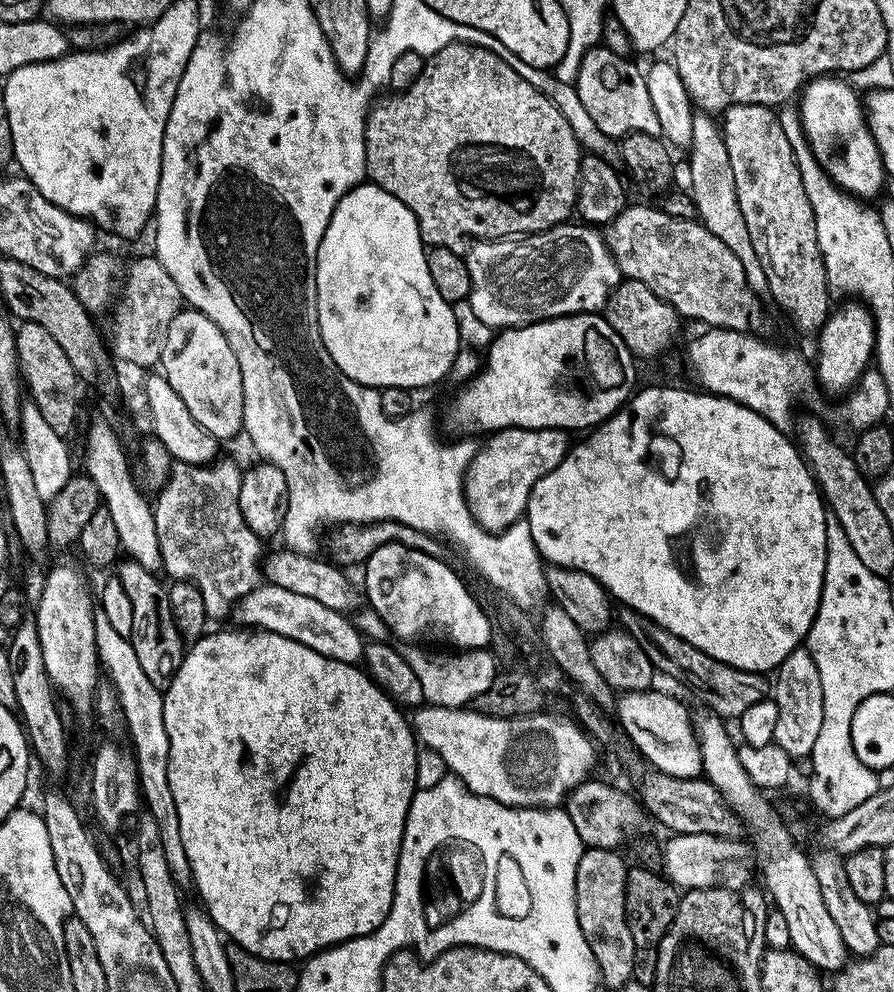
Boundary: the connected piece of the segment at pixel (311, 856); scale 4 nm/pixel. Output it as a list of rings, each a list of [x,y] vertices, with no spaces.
[[[236,630],[240,632],[212,632],[200,637],[185,651],[184,661],[178,666],[174,678],[164,692],[164,717],[166,718],[166,738],[170,738],[170,791],[174,794],[174,806],[178,806],[178,826],[182,826],[182,846],[186,846],[186,858],[190,862],[192,884],[200,895],[199,903],[203,905],[208,917],[216,923],[217,928],[231,943],[240,944],[250,954],[261,956],[267,960],[283,960],[285,962],[300,962],[309,956],[333,948],[336,944],[344,944],[348,940],[358,940],[369,936],[390,914],[390,906],[394,898],[394,882],[396,867],[402,846],[402,834],[406,826],[406,814],[410,810],[412,795],[418,791],[414,778],[414,766],[418,741],[409,717],[398,707],[395,700],[368,675],[363,667],[347,664],[334,658],[326,658],[318,654],[318,650],[310,650],[310,646],[302,646],[302,642],[294,642],[294,638],[286,638],[282,634],[262,632],[259,630]]]

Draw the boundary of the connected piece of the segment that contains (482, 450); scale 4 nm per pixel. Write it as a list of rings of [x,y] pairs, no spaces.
[[[502,428],[499,432],[491,433],[485,439],[488,441],[477,447],[476,457],[470,462],[462,478],[464,497],[476,523],[483,526],[487,532],[499,534],[521,519],[527,513],[532,487],[542,478],[546,478],[546,474],[550,474],[550,470],[554,470],[554,466],[558,466],[562,458],[566,458],[570,447],[568,436],[569,433],[563,428]]]

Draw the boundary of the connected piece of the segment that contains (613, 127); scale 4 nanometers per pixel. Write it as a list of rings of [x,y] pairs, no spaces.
[[[596,46],[580,60],[580,69],[574,77],[578,97],[602,134],[621,138],[631,132],[660,136],[658,114],[650,102],[650,90],[646,90],[644,72],[632,65],[627,56],[614,54],[609,48]]]

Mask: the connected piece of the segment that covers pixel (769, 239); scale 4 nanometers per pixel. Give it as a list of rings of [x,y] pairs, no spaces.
[[[735,104],[733,108],[728,108],[722,114],[722,131],[724,134],[726,154],[730,154],[730,170],[734,170],[734,186],[738,194],[738,206],[742,206],[742,218],[746,218],[746,230],[750,230],[750,242],[754,242],[756,263],[760,264],[764,271],[764,277],[768,283],[767,291],[769,293],[772,292],[777,306],[792,319],[792,324],[798,331],[816,334],[828,320],[830,313],[830,305],[828,306],[830,289],[828,279],[826,278],[824,256],[821,254],[820,247],[818,246],[818,234],[814,226],[814,210],[810,206],[810,198],[806,198],[806,186],[802,186],[802,174],[798,174],[798,166],[794,158],[794,150],[790,146],[790,138],[786,138],[786,130],[782,130],[779,115],[766,104]]]

